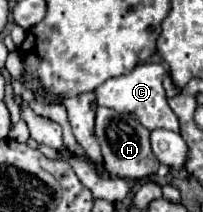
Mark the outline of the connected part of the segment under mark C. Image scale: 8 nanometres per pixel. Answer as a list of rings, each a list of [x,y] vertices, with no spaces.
[[[140,63],[136,65],[130,73],[108,79],[106,83],[102,83],[94,93],[96,93],[96,101],[102,107],[110,107],[118,113],[130,113],[134,115],[146,129],[154,131],[154,129],[170,129],[170,131],[178,131],[180,123],[178,117],[172,113],[172,109],[166,103],[166,93],[162,87],[162,77],[164,77],[164,67],[160,63]]]

